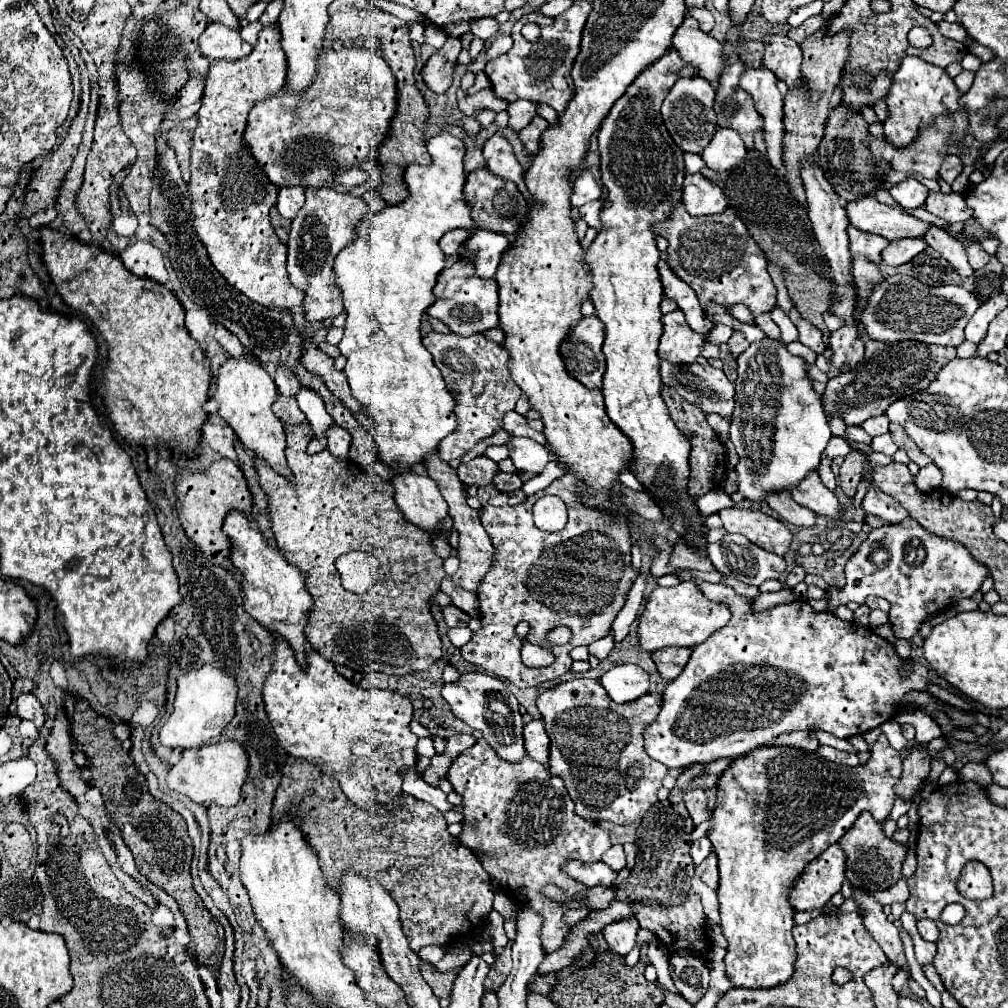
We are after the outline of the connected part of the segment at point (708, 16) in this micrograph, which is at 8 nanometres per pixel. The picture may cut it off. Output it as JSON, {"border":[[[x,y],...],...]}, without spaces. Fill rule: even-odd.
{"border":[[[690,7],[688,13],[700,23],[700,29],[702,29],[702,31],[708,33],[708,31],[714,27],[714,15],[712,15],[712,11],[708,11],[706,7]]]}

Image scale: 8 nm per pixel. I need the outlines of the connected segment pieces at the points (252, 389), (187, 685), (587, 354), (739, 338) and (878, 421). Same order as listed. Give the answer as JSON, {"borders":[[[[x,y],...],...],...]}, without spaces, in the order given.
{"borders":[[[[244,353],[242,357],[226,357],[226,361],[220,365],[216,387],[218,387],[216,399],[220,401],[220,415],[234,429],[244,447],[256,453],[258,457],[264,457],[274,471],[288,475],[288,465],[284,457],[286,449],[284,427],[282,421],[276,419],[276,415],[272,413],[272,403],[276,399],[278,389],[268,371],[256,361],[256,357],[252,357],[252,353]]],[[[212,665],[190,671],[178,679],[178,691],[174,699],[174,711],[160,729],[160,743],[172,749],[200,749],[212,737],[218,737],[222,729],[234,717],[238,685],[232,675]]],[[[592,315],[582,317],[580,323],[572,327],[570,337],[560,347],[562,359],[570,375],[592,389],[602,385],[602,375],[606,369],[602,341],[604,325],[596,315]]],[[[734,331],[734,335],[728,339],[728,347],[734,355],[740,355],[742,351],[748,349],[748,341],[744,339],[744,335],[740,331]]],[[[886,415],[870,417],[868,421],[864,421],[864,423],[862,423],[862,429],[864,429],[870,437],[884,435],[884,433],[888,433],[888,417],[886,417]]]]}

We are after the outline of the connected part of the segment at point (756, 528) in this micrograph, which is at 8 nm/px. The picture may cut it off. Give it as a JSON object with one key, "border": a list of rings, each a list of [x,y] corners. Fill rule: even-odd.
{"border":[[[722,509],[720,519],[728,533],[740,533],[748,537],[754,545],[760,545],[764,551],[784,557],[790,549],[790,543],[792,543],[790,529],[782,521],[762,511]]]}

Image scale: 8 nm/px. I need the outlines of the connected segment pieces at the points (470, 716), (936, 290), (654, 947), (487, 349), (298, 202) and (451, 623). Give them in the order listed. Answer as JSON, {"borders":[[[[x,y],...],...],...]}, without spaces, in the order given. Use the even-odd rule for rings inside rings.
{"borders":[[[[468,671],[468,673],[462,673],[458,681],[446,683],[442,687],[442,697],[450,703],[452,713],[458,719],[466,721],[472,729],[480,729],[484,733],[486,743],[490,747],[494,747],[502,759],[520,761],[526,755],[524,741],[522,741],[524,723],[522,723],[522,715],[520,715],[520,703],[508,687],[510,687],[510,683],[504,681],[502,677]]],[[[896,273],[892,277],[884,277],[884,281],[876,289],[872,289],[866,307],[862,309],[860,321],[864,325],[866,335],[882,343],[914,339],[956,347],[964,341],[964,327],[980,305],[982,301],[976,299],[964,287],[958,285],[930,287],[910,275]]],[[[654,937],[648,945],[648,961],[650,965],[656,967],[658,971],[658,983],[662,983],[666,989],[670,989],[672,993],[676,993],[676,987],[674,987],[674,981],[670,977],[670,963],[668,963],[668,953],[666,949],[662,947],[660,939]]],[[[432,331],[422,339],[422,343],[432,353],[436,367],[442,371],[448,389],[458,401],[458,429],[444,441],[440,441],[438,449],[438,457],[450,463],[452,459],[462,459],[476,443],[492,437],[496,431],[502,429],[502,417],[506,411],[514,409],[516,401],[522,395],[522,389],[512,381],[508,373],[508,353],[502,349],[502,345],[486,339],[482,333],[460,337],[454,333],[442,335]]],[[[286,187],[286,189],[280,189],[278,201],[276,201],[276,209],[280,211],[282,217],[292,219],[292,217],[296,217],[296,213],[302,207],[304,207],[304,189],[302,187]]],[[[454,605],[444,607],[444,619],[446,619],[448,627],[466,627],[468,621],[470,621],[470,617],[464,611],[460,611],[458,607],[454,607]]]]}

